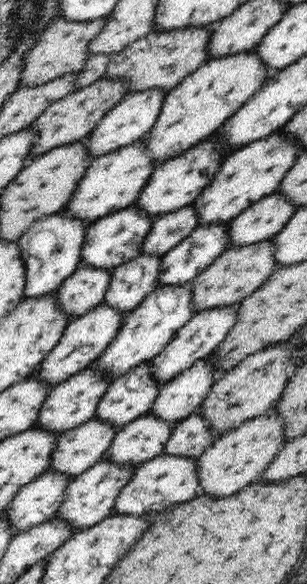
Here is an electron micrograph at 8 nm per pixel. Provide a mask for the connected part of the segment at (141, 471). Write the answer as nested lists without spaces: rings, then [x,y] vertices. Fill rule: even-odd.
[[[162,452],[159,456],[150,458],[137,466],[131,482],[123,486],[123,490],[118,494],[113,512],[155,515],[170,504],[196,497],[200,491],[199,458]]]

